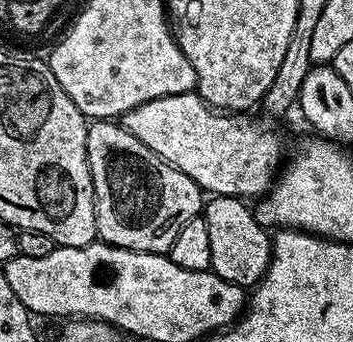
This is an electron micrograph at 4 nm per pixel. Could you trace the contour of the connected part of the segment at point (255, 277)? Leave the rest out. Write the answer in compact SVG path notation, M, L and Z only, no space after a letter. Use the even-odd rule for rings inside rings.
M217 195L206 200L201 212L209 229L211 270L217 277L244 289L254 288L263 280L271 263L272 236L254 221L252 208L234 195Z

